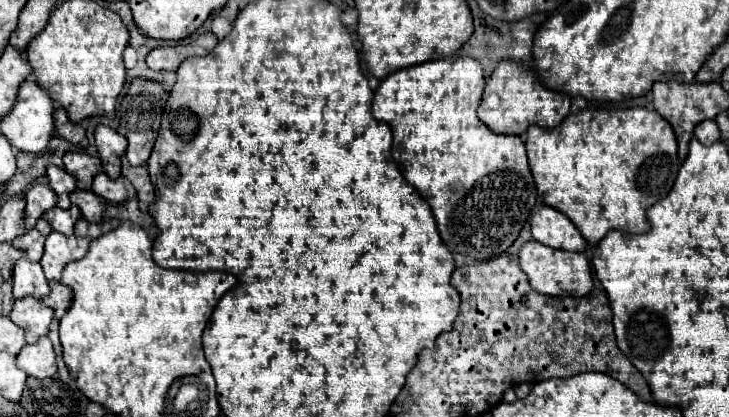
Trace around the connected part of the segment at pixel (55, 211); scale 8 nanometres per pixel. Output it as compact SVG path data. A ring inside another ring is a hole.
M53 207L43 215L43 219L53 227L53 231L59 231L63 235L73 235L73 225L79 217L79 211L73 207L69 211L63 211L59 207Z

